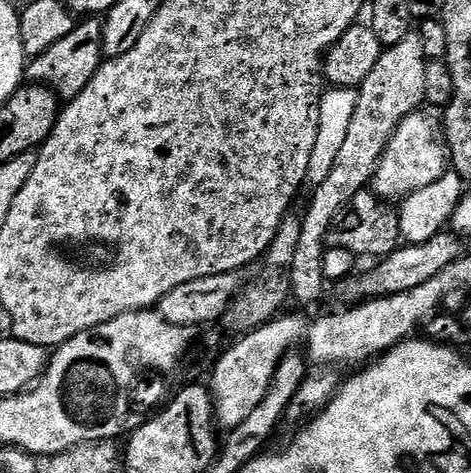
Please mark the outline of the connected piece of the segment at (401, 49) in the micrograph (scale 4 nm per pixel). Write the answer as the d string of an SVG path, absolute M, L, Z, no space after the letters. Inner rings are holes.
M413 30L399 44L383 51L382 56L374 66L374 70L368 74L366 80L357 89L356 108L350 121L345 143L341 146L328 177L324 179L320 186L313 187L310 206L308 211L303 212L301 217L300 239L297 243L290 274L290 289L294 300L296 298L306 306L312 306L319 302L324 292L324 286L326 286L326 279L323 274L323 258L328 248L326 238L334 216L338 214L342 207L349 206L356 194L371 185L381 156L397 126L408 115L419 111L423 107L426 90L426 64L427 59L422 47L421 36L417 31Z

